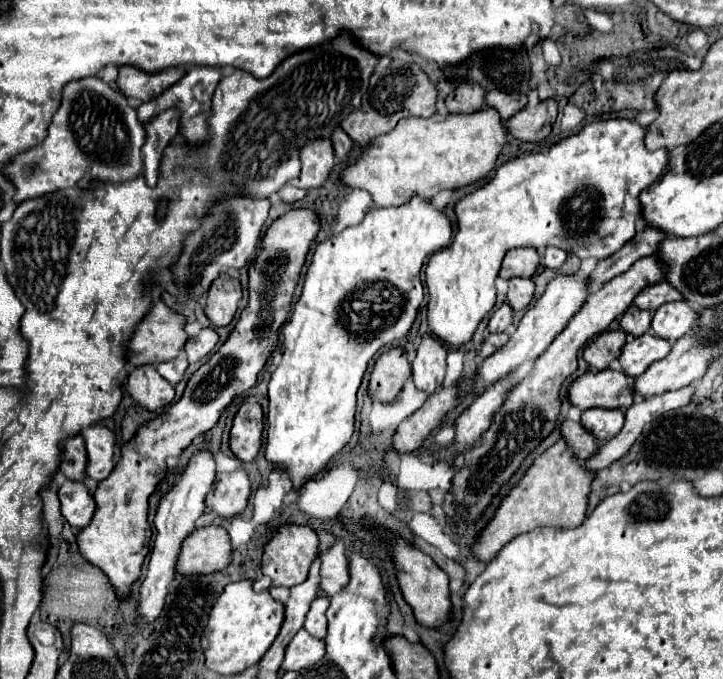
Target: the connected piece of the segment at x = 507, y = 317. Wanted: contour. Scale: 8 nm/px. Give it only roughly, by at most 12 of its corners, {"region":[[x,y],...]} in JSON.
{"region":[[503,304],[489,318],[489,332],[505,332],[513,310]]}

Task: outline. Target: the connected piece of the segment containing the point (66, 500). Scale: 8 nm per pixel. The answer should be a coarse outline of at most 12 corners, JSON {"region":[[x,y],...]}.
{"region":[[65,480],[59,494],[63,518],[75,530],[95,514],[83,482]]}

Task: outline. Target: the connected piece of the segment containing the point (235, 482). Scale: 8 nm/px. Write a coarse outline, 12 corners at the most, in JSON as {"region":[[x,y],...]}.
{"region":[[245,470],[217,474],[205,504],[219,516],[245,510],[251,482]]}

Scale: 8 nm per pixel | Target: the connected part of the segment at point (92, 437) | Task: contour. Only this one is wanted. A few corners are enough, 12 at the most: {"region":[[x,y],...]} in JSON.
{"region":[[105,426],[81,432],[87,476],[105,480],[115,462],[115,434]]}

